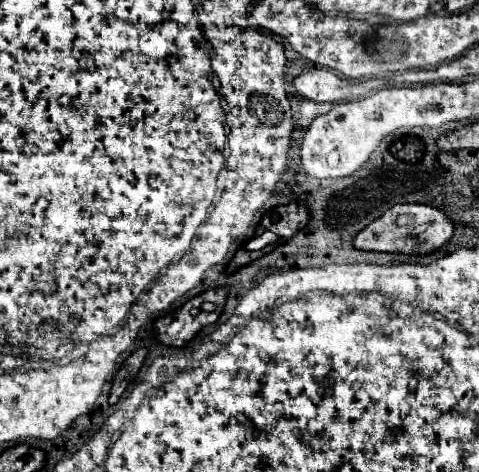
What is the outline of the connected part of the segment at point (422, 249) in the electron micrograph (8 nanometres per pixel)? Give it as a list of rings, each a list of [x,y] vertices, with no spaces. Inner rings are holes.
[[[396,205],[386,211],[380,219],[372,221],[354,237],[354,247],[360,251],[384,251],[384,253],[404,253],[404,255],[428,255],[442,247],[452,237],[454,225],[440,211],[430,205]]]

